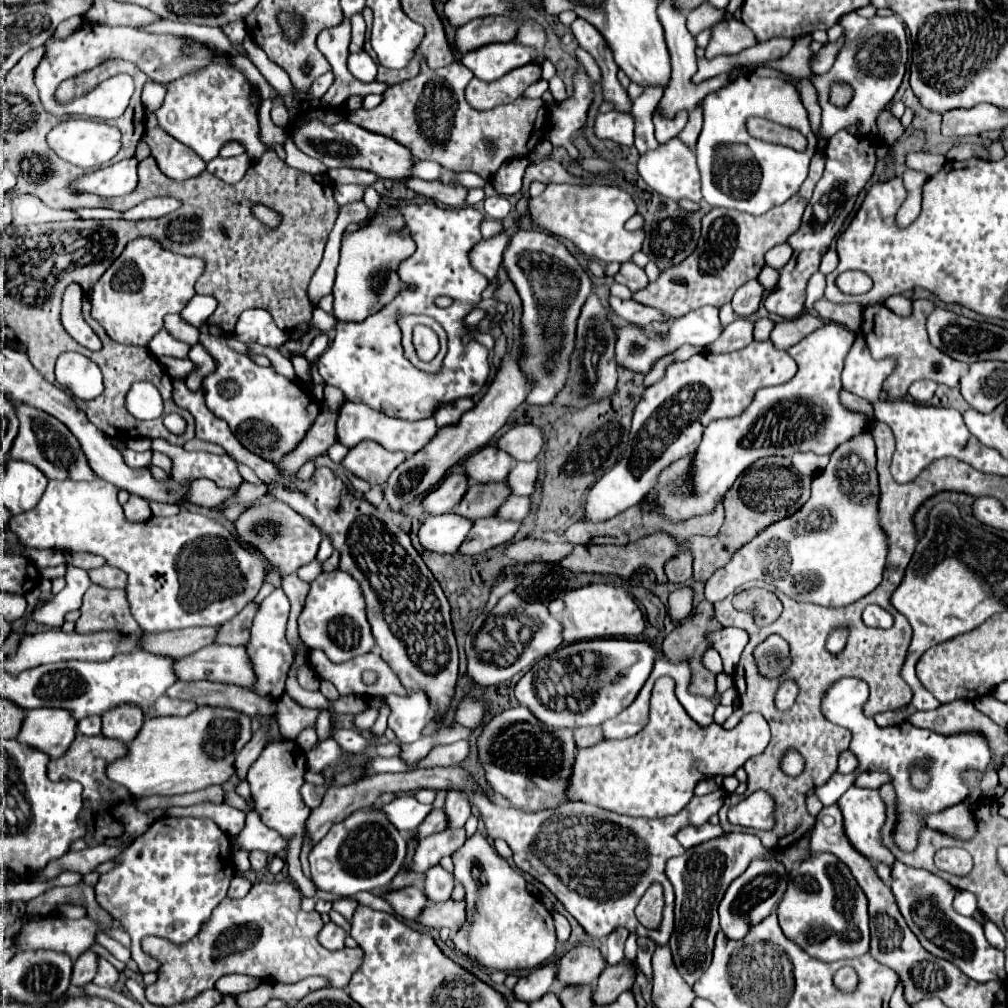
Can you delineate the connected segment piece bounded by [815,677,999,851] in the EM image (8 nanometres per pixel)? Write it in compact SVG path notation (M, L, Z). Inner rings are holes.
M837 679L833 687L829 687L821 701L821 713L835 725L845 727L853 733L849 749L855 753L859 765L853 773L833 773L831 779L815 789L815 795L823 801L823 805L833 805L837 799L851 787L855 777L863 771L879 771L891 775L891 785L897 791L897 823L893 827L893 843L903 851L913 851L919 841L919 831L925 827L925 819L931 813L939 813L947 807L959 805L965 801L965 797L971 793L967 783L963 781L963 773L967 769L983 773L979 781L979 789L987 791L999 783L997 771L989 769L991 751L987 745L987 739L979 733L959 733L959 735L939 735L927 729L913 727L911 723L901 723L895 727L879 727L873 719L863 715L863 705L869 696L867 683L861 679ZM931 759L931 783L925 791L917 791L909 781L909 765L915 761Z

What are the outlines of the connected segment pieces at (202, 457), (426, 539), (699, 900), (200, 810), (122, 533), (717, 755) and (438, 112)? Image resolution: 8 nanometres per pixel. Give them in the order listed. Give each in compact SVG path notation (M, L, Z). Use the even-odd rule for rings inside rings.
M153 439L153 449L163 451L171 457L171 477L179 485L185 485L185 481L193 481L199 477L207 477L215 481L219 487L227 489L237 489L243 483L243 477L239 475L235 461L229 455L185 451L183 447L163 443L161 439Z
M457 513L427 517L419 527L419 543L427 551L455 553L463 539L467 537L471 525L473 523L469 519Z
M727 833L667 861L667 877L675 887L675 931L671 935L669 949L681 977L689 985L693 985L711 963L715 935L719 933L717 907L727 887L749 867L753 859L765 857L767 853L769 849L765 849L755 835Z
M200 803L188 807L172 807L168 816L174 817L211 817L227 835L237 835L245 825L245 813L227 805L227 803Z
M65 479L65 481L49 481L47 491L43 493L43 497L37 503L37 507L31 509L31 511L13 515L11 521L9 521L9 529L11 529L11 533L15 533L15 537L19 539L19 543L25 545L25 547L35 547L35 549L61 549L61 551L85 551L85 553L101 555L107 565L125 571L127 573L127 587L125 587L127 601L129 601L129 607L131 607L131 613L133 613L135 621L139 623L141 631L145 631L145 633L175 631L175 629L185 629L185 627L217 627L219 623L225 623L231 617L235 617L247 603L253 601L253 597L259 593L261 585L263 585L263 577L265 577L265 571L263 571L263 555L259 555L259 551L255 551L255 549L249 551L249 549L241 547L237 543L235 535L227 527L223 527L221 523L217 523L217 521L213 521L213 519L209 519L205 515L191 513L191 511L179 511L173 517L151 517L145 523L131 523L131 521L125 519L123 507L117 501L117 491L119 489L113 483L107 483L107 481L101 481L101 479L95 479L95 481L71 481L71 479Z
M659 677L651 691L649 723L633 737L623 741L599 741L593 747L579 749L575 755L575 767L571 773L571 783L567 785L567 795L579 801L617 811L631 817L667 817L679 813L693 797L693 787L707 777L733 775L749 757L759 755L769 743L769 723L759 713L745 715L737 727L731 731L713 723L709 727L699 727L685 713L681 703L673 693L673 679Z
M455 61L441 69L421 67L417 77L397 83L393 87L387 87L387 91L383 93L383 101L375 109L349 111L347 121L355 123L367 131L375 131L379 135L395 139L397 143L407 147L415 159L429 159L429 161L439 163L443 169L473 171L483 179L491 179L505 161L509 161L513 157L529 155L531 149L535 147L535 143L539 139L543 139L543 135L547 131L547 123L549 123L549 109L543 103L543 99L519 97L513 103L500 105L489 109L489 111L477 111L465 101L465 87L471 81L471 77L473 77L473 73L467 67L463 67L461 61ZM487 141L497 143L497 149L487 149Z

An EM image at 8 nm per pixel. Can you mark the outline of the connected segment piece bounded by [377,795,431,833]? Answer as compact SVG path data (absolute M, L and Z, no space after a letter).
M399 795L391 803L381 805L377 809L381 809L387 815L387 821L393 823L401 833L415 831L431 811L429 805L419 803L413 795Z

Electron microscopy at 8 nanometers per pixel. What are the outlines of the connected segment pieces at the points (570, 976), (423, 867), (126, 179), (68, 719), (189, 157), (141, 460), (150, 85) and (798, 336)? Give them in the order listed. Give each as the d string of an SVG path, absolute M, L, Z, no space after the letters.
M577 945L569 949L557 963L557 981L563 987L569 985L593 985L601 971L605 969L605 959L597 947Z
M445 829L443 833L435 833L427 839L421 839L419 847L415 847L409 871L425 873L427 869L435 867L443 857L453 855L463 843L465 843L465 829Z
M125 159L115 165L97 169L69 183L73 193L93 193L99 197L127 195L137 185L137 159Z
M31 709L27 711L17 741L35 747L49 757L63 755L77 733L75 719L63 709Z
M161 127L145 131L143 141L149 145L151 157L157 161L163 175L173 181L187 181L205 171L205 161L199 159L187 145L167 135Z
M123 449L121 455L123 455L123 459L125 459L125 463L127 463L129 467L145 467L145 465L151 461L151 451L135 453L135 451L131 451L131 449Z
M147 81L143 87L143 105L149 111L157 111L163 105L167 89L163 85L157 85L153 81Z
M803 313L795 319L779 321L779 323L775 323L775 327L771 331L771 343L775 345L775 349L787 351L789 347L799 343L805 335L809 335L811 331L815 331L821 325L823 325L823 321L811 313Z

